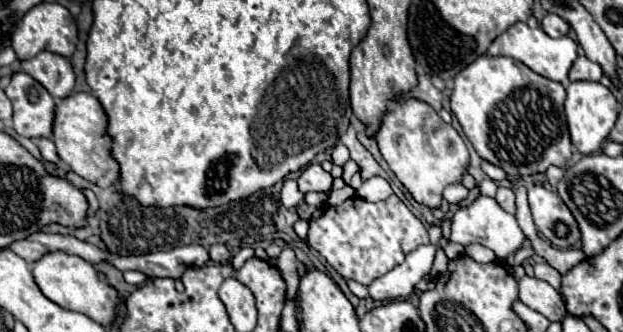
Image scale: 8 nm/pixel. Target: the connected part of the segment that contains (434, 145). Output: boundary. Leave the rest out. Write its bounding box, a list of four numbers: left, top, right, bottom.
[375,99,469,207]

